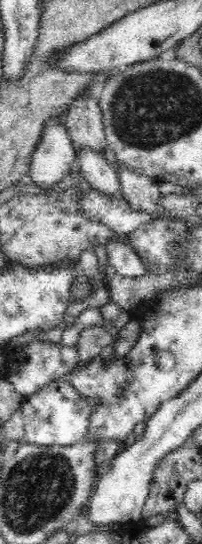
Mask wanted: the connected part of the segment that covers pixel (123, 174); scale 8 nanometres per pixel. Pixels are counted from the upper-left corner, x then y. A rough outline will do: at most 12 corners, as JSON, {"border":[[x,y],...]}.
{"border":[[125,165],[115,169],[125,201],[155,213],[163,195],[157,182]]}

